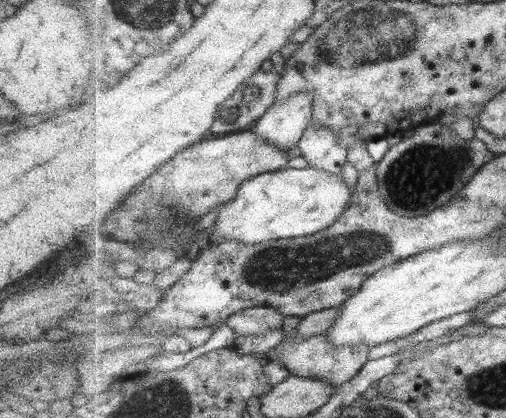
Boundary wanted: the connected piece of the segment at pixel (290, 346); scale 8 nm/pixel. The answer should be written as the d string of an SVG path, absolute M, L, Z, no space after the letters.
M293 331L293 333L288 334L285 342L278 350L281 350L283 365L290 370L292 375L326 380L328 384L332 384L336 389L340 389L346 382L354 380L364 366L367 366L368 362L370 362L370 356L368 356L370 354L370 346L355 345L336 349L335 345L331 344L328 331L325 334L312 336L312 338L300 338Z

